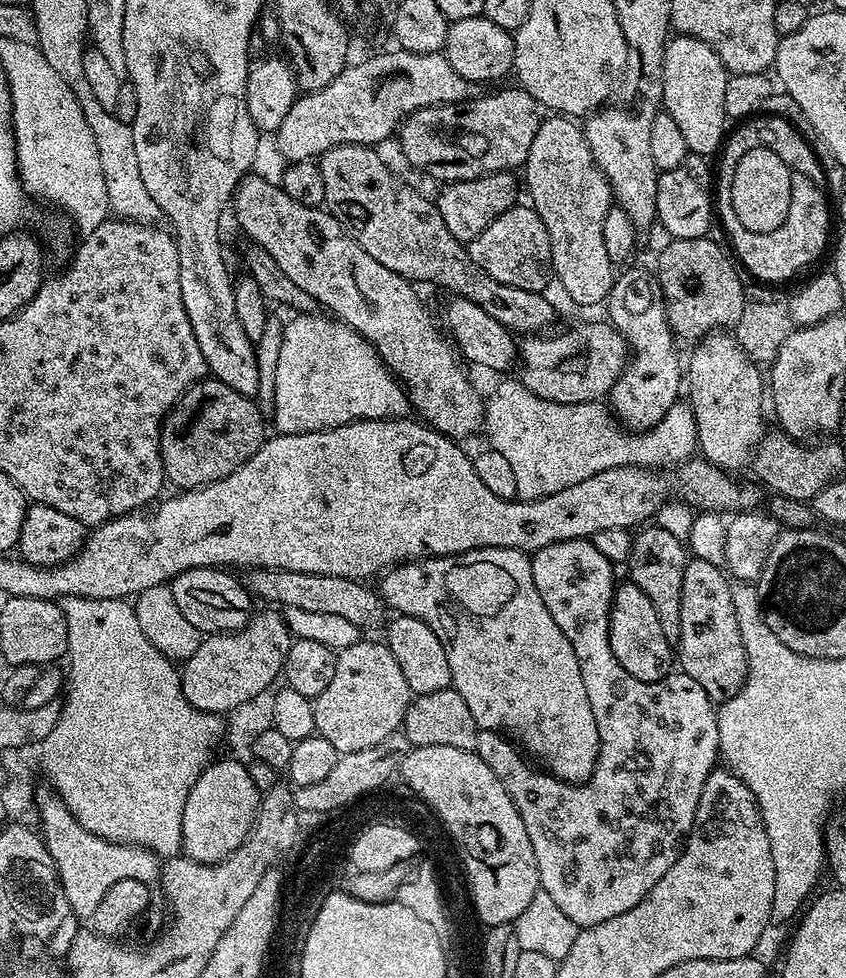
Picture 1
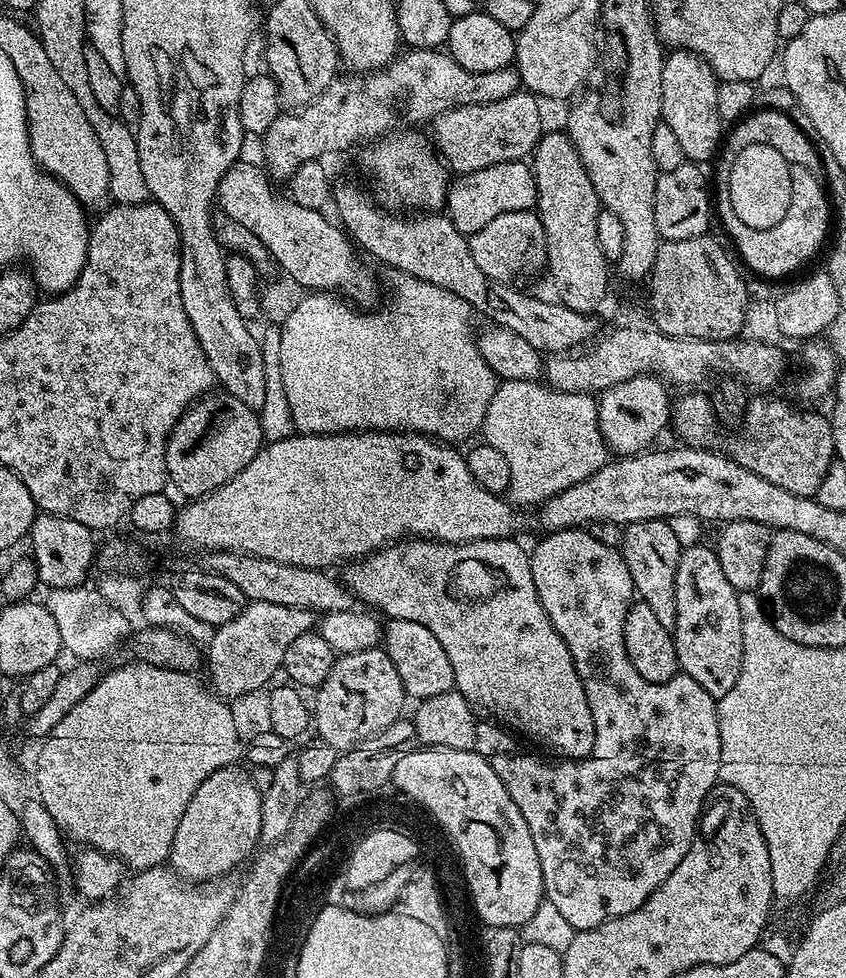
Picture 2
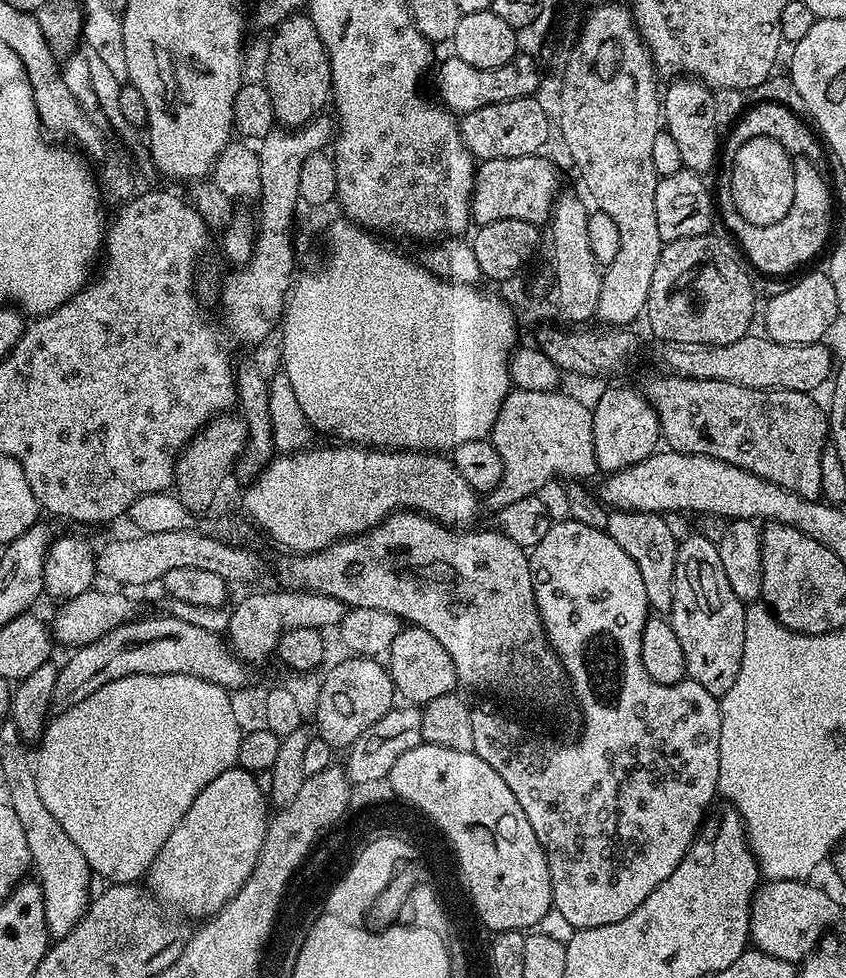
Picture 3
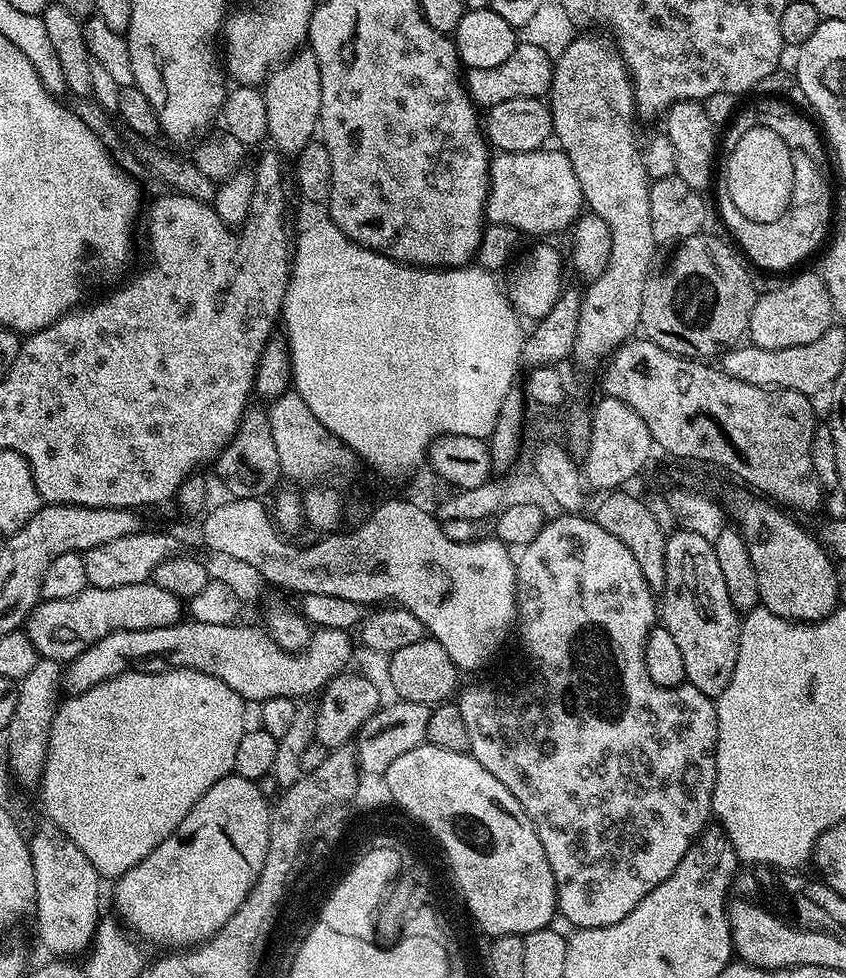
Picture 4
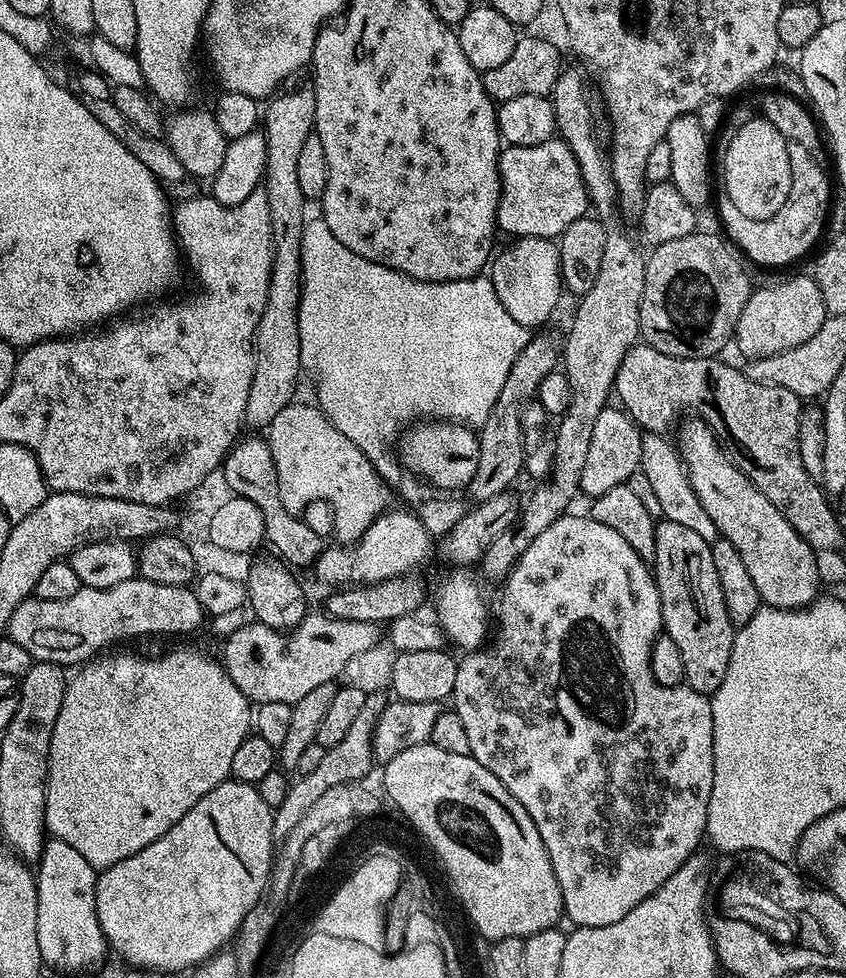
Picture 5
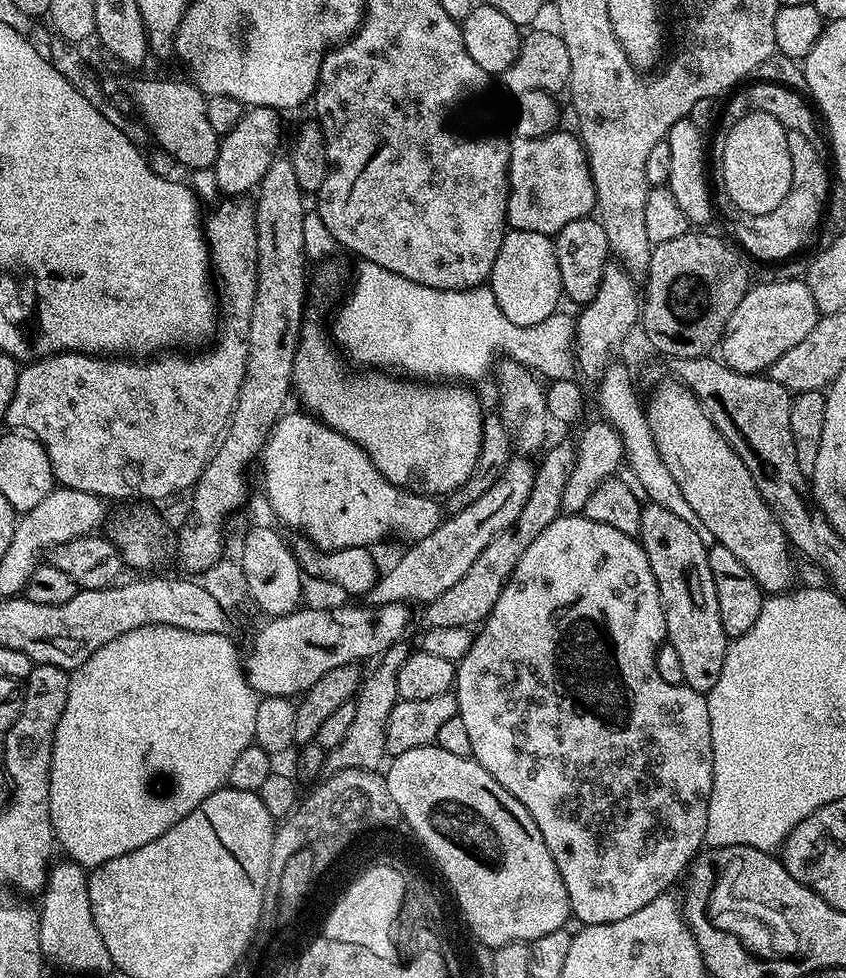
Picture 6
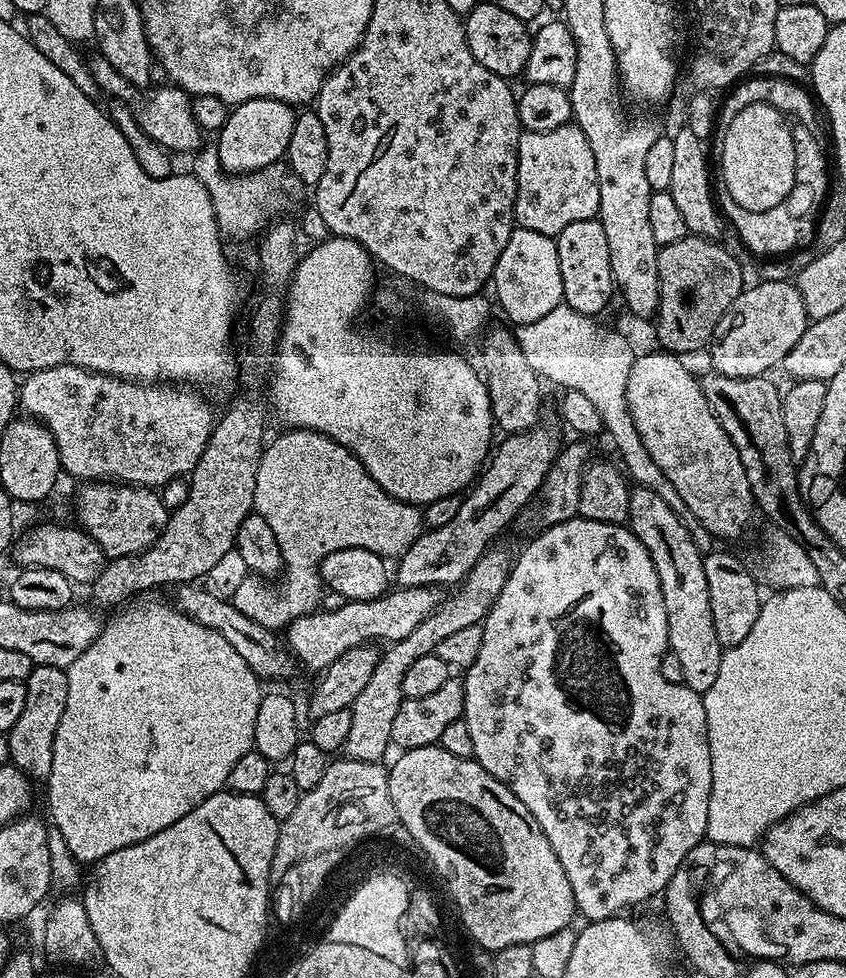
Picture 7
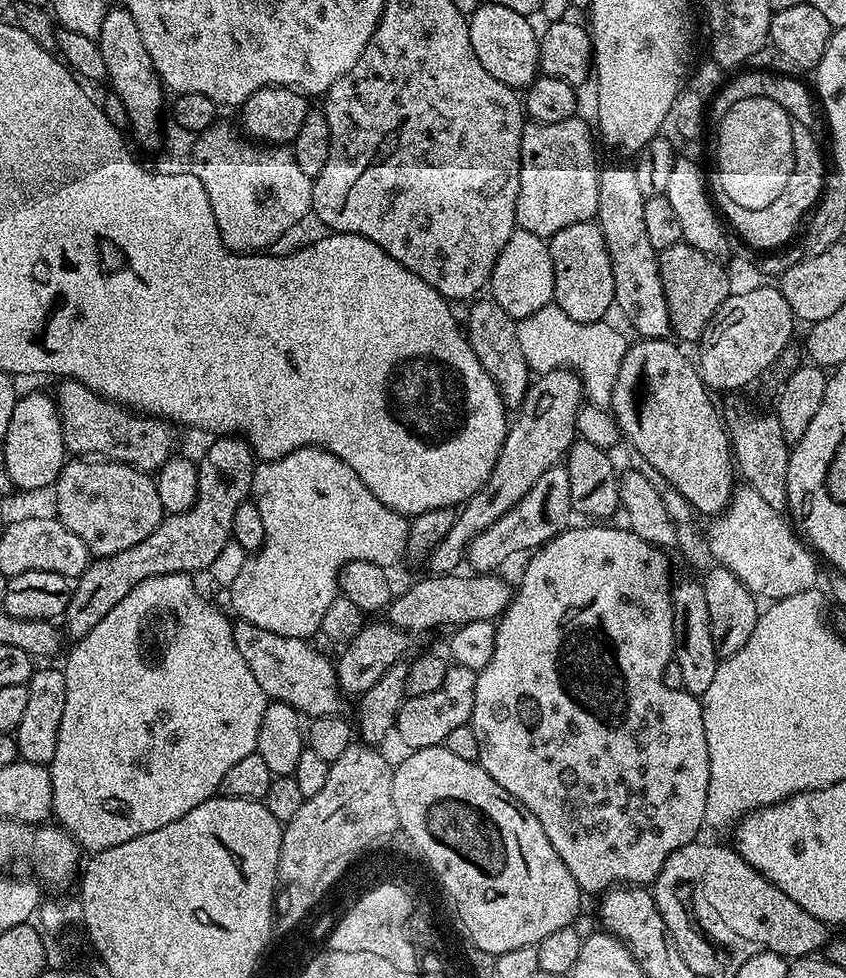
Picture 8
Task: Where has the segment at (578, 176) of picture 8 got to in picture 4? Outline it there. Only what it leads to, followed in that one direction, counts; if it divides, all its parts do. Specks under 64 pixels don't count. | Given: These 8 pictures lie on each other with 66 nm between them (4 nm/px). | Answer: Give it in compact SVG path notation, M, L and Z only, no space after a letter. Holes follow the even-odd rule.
M545 146L529 152L496 152L488 161L488 201L484 214L488 224L510 226L525 237L548 238L551 232L571 229L585 207L582 186L578 186L578 174L570 166L570 158L559 147Z

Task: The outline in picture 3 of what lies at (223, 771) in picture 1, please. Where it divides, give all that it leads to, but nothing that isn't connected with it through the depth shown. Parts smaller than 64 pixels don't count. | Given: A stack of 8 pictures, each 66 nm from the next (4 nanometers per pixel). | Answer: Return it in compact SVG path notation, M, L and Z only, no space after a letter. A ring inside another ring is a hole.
M237 766L226 770L226 774L218 774L218 778L214 778L214 782L210 782L210 786L206 786L198 798L194 798L190 810L186 810L182 822L174 826L174 834L166 838L166 846L158 850L158 858L154 858L148 868L146 884L152 895L169 909L177 908L184 916L211 918L222 911L230 898L238 894L246 878L250 878L258 862L262 842L268 833L268 808L270 809L269 801L258 790L253 773Z

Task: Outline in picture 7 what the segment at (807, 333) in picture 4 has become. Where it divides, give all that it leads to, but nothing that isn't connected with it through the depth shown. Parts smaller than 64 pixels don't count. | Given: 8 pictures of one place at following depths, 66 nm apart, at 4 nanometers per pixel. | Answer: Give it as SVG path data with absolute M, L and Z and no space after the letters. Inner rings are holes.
M764 280L753 288L752 285L745 287L732 305L730 320L736 325L729 332L721 331L710 348L711 367L730 378L764 376L775 364L776 367L783 365L786 354L794 350L810 323L802 294L795 283L788 281L787 284L784 280Z

